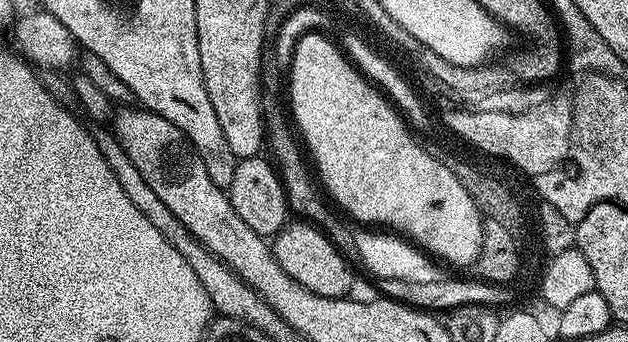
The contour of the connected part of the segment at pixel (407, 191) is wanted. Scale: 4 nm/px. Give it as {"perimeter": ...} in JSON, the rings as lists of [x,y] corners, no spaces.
{"perimeter":[[[314,30],[306,33],[294,48],[293,60],[288,67],[288,104],[292,109],[292,119],[295,125],[304,130],[305,136],[310,136],[312,150],[318,152],[318,164],[328,182],[325,191],[328,193],[329,199],[333,203],[335,200],[339,204],[337,207],[343,213],[347,212],[347,214],[345,213],[347,217],[355,216],[356,219],[362,220],[358,222],[366,226],[385,226],[387,229],[409,238],[423,252],[439,261],[447,260],[450,264],[473,265],[480,254],[480,246],[482,245],[482,216],[478,212],[476,202],[468,194],[468,190],[464,190],[464,186],[456,178],[456,174],[452,174],[450,168],[425,151],[416,139],[415,133],[408,127],[407,121],[392,107],[391,101],[347,59],[342,48],[331,37],[330,41],[328,37],[317,36],[316,33],[317,31]]]}

